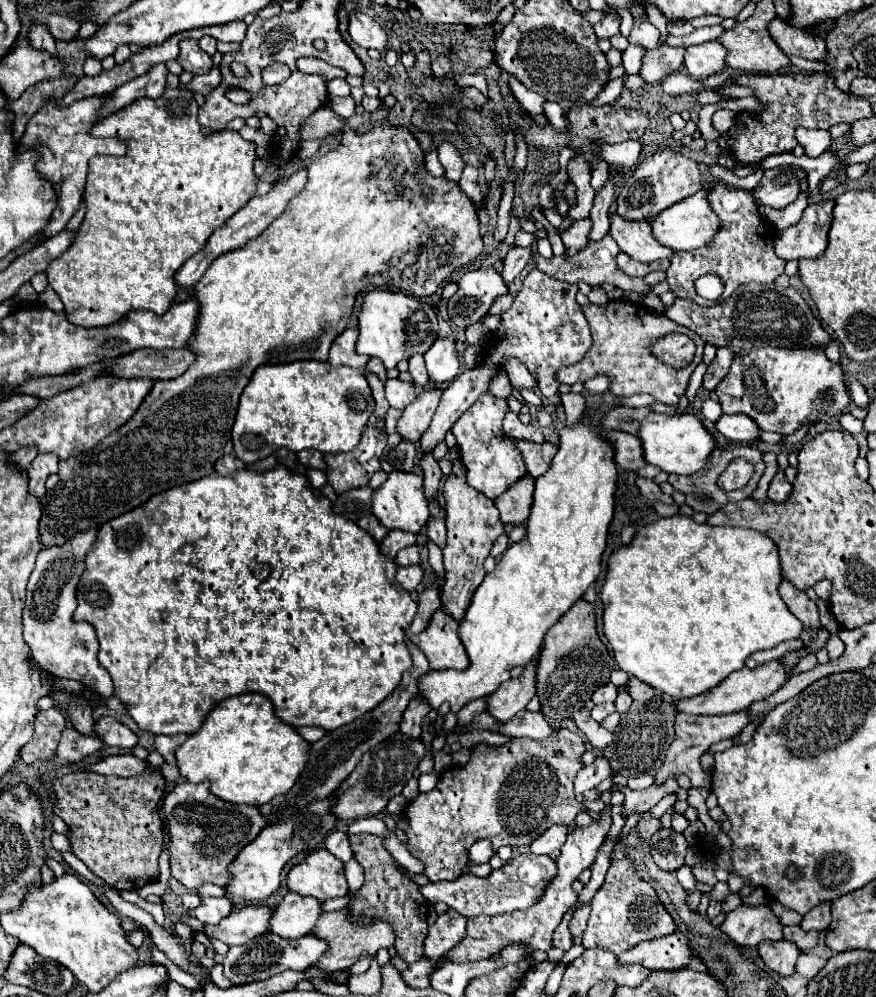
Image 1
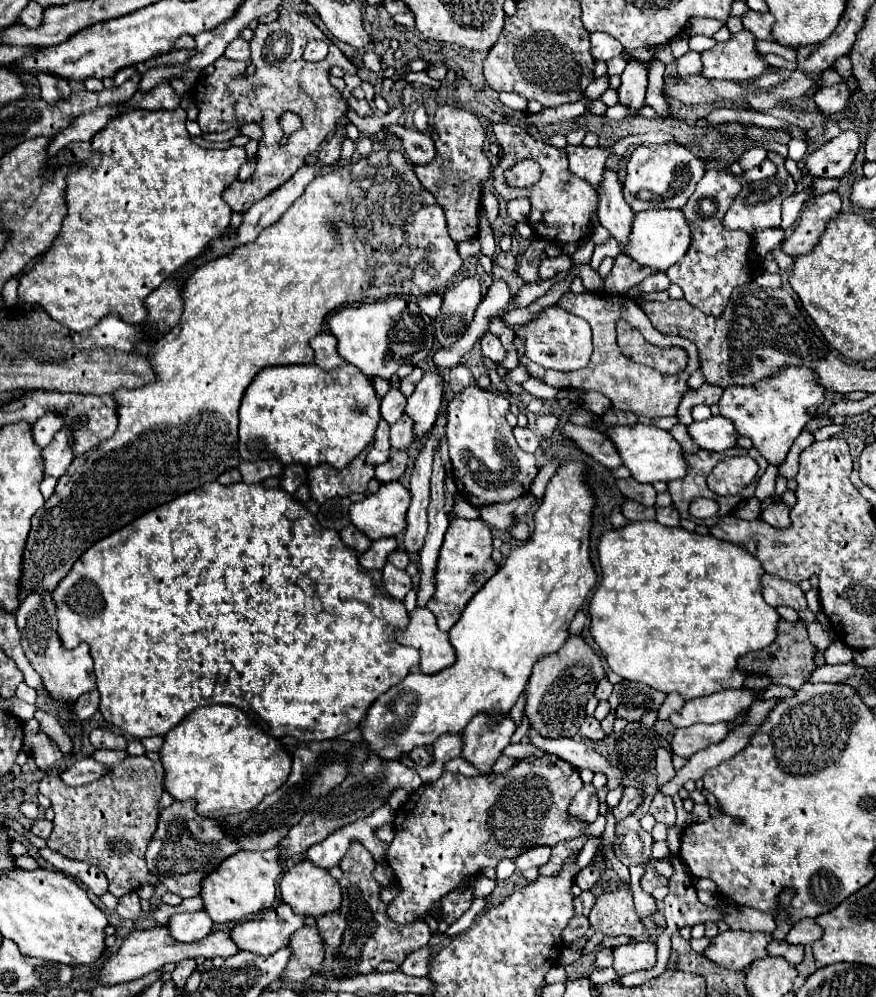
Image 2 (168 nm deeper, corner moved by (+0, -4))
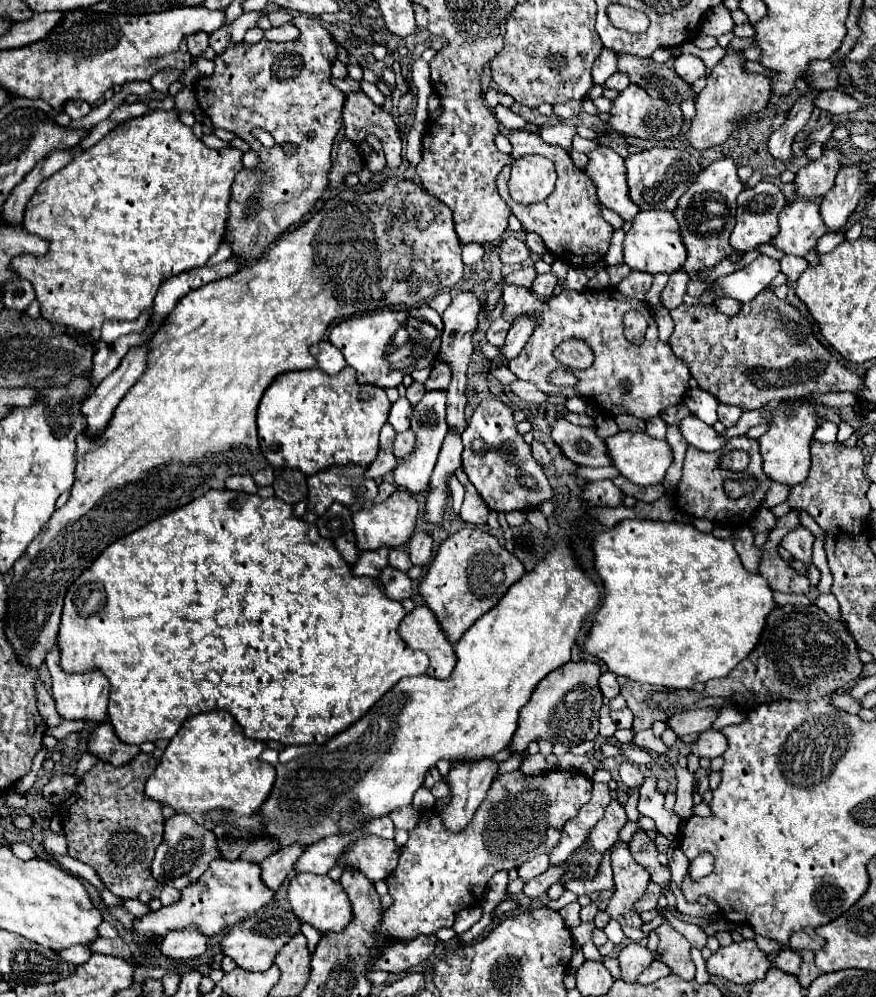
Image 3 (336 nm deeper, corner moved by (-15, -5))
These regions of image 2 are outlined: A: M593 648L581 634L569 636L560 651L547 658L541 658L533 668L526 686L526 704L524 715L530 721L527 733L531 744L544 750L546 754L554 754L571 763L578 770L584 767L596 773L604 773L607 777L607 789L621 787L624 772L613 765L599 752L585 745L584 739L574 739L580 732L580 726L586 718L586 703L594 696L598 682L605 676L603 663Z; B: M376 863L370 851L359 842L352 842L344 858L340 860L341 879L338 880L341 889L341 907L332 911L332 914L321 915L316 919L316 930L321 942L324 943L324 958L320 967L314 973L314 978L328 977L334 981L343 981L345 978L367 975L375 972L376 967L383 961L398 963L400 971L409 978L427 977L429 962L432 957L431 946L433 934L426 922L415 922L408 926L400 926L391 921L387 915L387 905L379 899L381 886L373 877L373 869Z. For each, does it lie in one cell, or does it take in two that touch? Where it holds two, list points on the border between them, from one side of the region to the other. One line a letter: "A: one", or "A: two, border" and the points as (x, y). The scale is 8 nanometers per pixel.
A: two, border (530, 728), (534, 729), (542, 737), (573, 738)
B: two, border (427, 946), (424, 945), (414, 950), (400, 965)

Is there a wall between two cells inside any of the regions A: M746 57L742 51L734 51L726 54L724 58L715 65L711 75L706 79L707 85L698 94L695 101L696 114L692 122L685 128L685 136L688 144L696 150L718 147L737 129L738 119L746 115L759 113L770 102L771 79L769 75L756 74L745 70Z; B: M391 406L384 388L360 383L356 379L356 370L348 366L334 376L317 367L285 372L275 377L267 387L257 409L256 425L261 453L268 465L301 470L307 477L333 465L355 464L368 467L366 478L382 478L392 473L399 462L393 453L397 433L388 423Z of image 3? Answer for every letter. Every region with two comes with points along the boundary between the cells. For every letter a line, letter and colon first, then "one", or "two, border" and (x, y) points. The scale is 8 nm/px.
A: one
B: two, border (387, 423), (380, 429), (379, 449), (376, 457), (368, 467)

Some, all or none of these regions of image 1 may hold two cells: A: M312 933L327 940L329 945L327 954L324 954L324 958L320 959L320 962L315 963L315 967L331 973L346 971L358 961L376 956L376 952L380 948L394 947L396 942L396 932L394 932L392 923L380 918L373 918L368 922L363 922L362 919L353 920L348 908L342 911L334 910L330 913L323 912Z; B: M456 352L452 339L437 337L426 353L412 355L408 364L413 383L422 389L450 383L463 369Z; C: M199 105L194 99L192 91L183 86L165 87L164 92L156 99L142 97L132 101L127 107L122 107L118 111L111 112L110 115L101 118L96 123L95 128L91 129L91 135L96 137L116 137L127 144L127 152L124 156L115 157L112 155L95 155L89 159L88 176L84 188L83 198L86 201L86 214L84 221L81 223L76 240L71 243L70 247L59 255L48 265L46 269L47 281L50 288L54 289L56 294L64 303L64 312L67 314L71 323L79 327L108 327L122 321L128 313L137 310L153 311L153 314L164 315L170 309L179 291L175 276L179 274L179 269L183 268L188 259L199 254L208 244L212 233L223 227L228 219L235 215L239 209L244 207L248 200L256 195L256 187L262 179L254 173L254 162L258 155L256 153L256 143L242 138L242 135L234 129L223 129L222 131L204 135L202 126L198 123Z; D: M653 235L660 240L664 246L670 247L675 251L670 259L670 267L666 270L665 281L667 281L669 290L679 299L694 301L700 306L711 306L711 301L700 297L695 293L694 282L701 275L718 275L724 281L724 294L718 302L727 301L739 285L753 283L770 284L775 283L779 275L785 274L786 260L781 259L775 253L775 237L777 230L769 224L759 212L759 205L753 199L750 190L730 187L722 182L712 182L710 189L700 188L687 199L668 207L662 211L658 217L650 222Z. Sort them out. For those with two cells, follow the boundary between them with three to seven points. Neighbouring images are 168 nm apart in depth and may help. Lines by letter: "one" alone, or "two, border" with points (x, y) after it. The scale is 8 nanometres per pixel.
A: one
B: two, border (423, 354), (426, 370), (430, 385)
C: one
D: two, border (708, 190), (707, 199), (720, 221), (718, 233), (705, 246), (675, 252)

